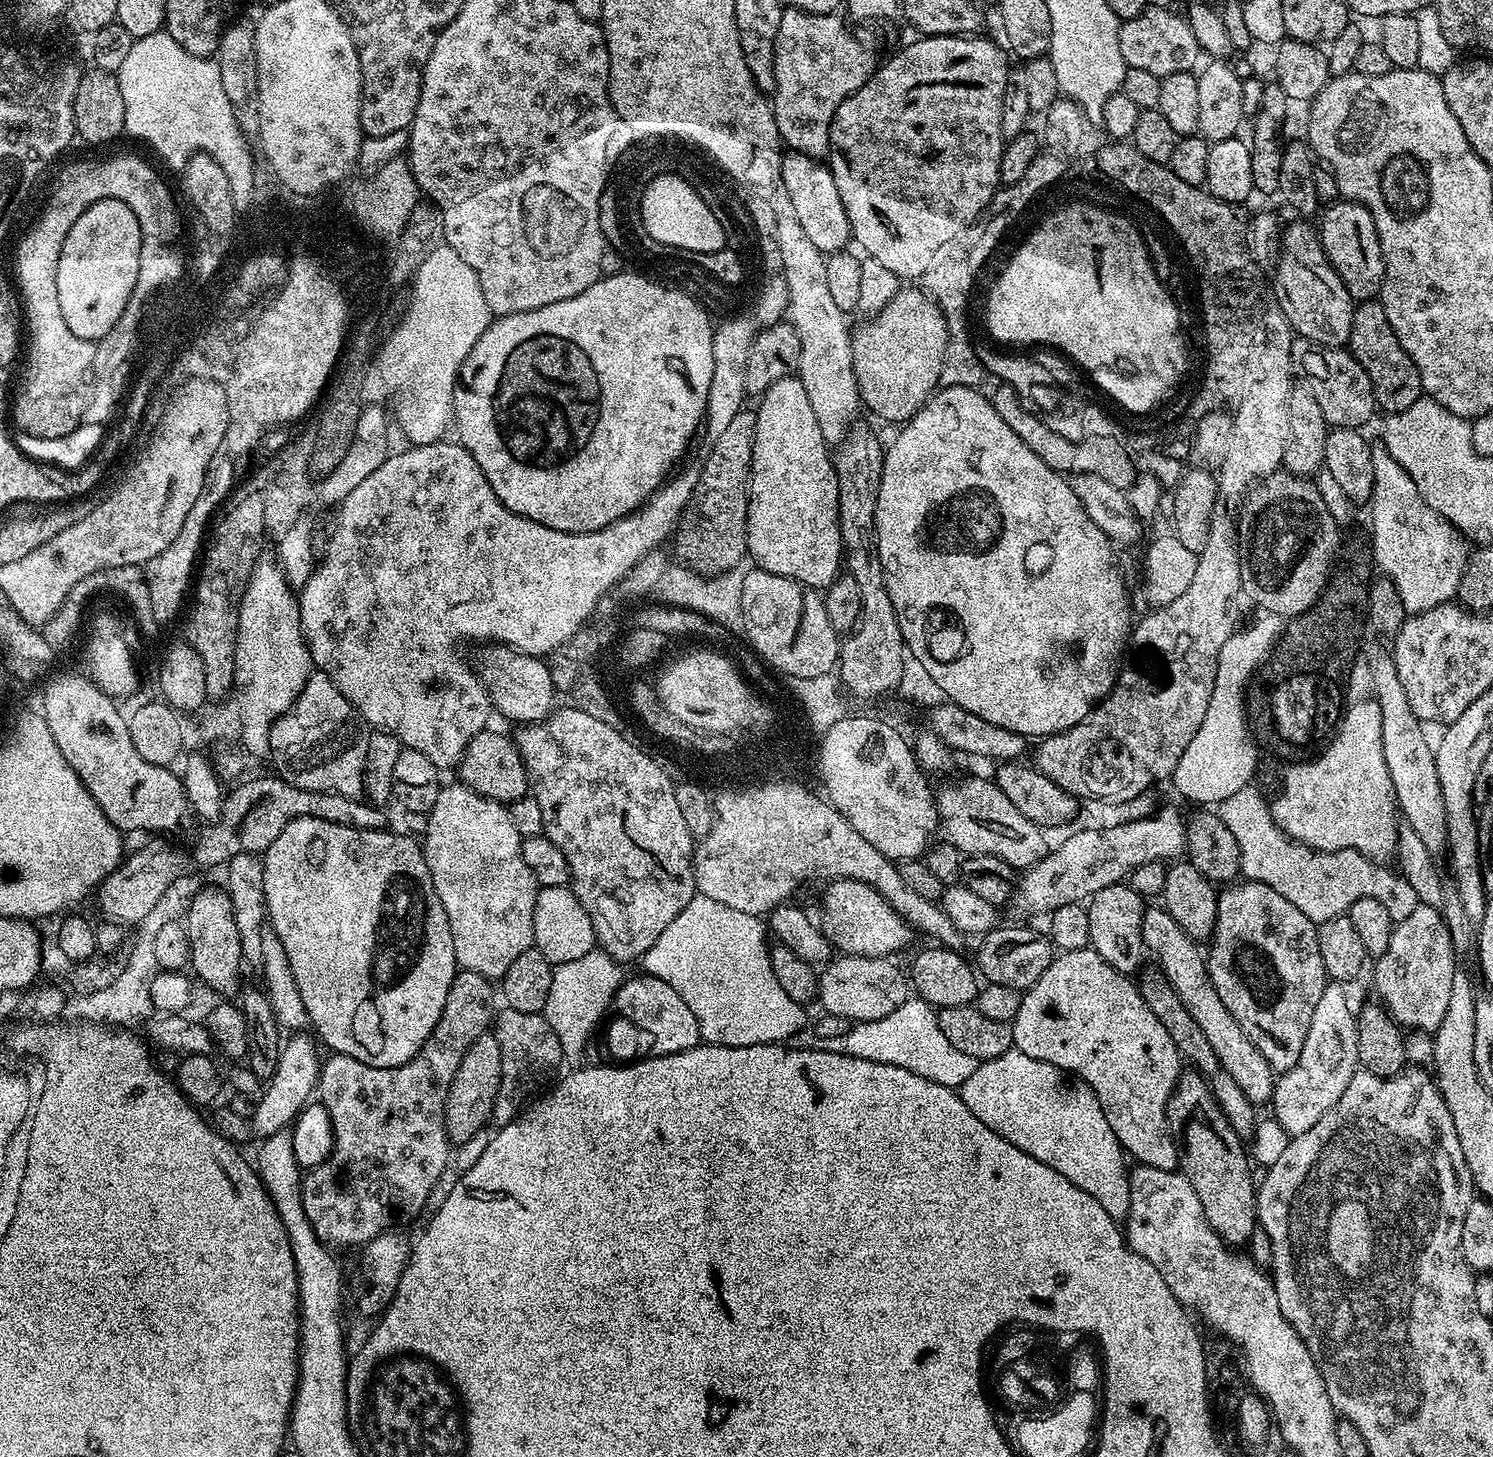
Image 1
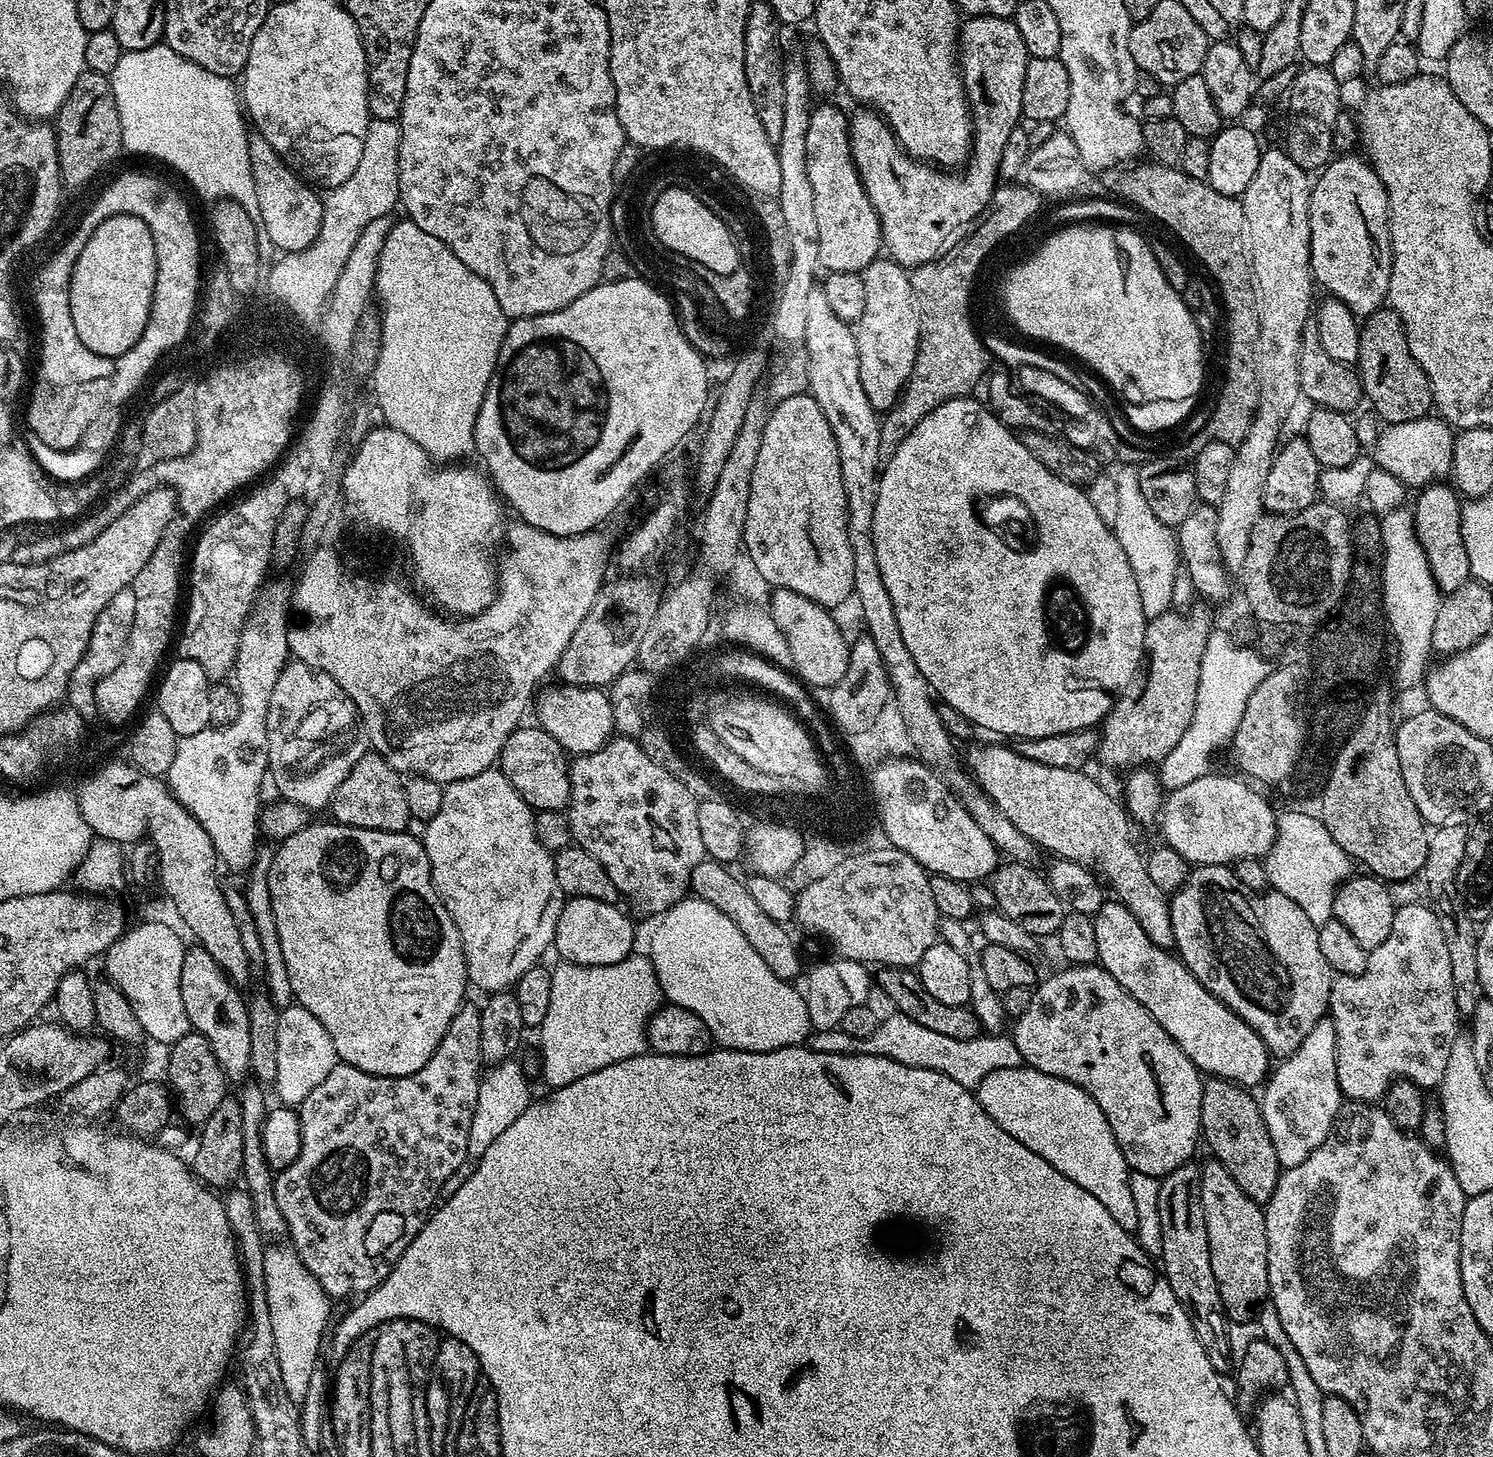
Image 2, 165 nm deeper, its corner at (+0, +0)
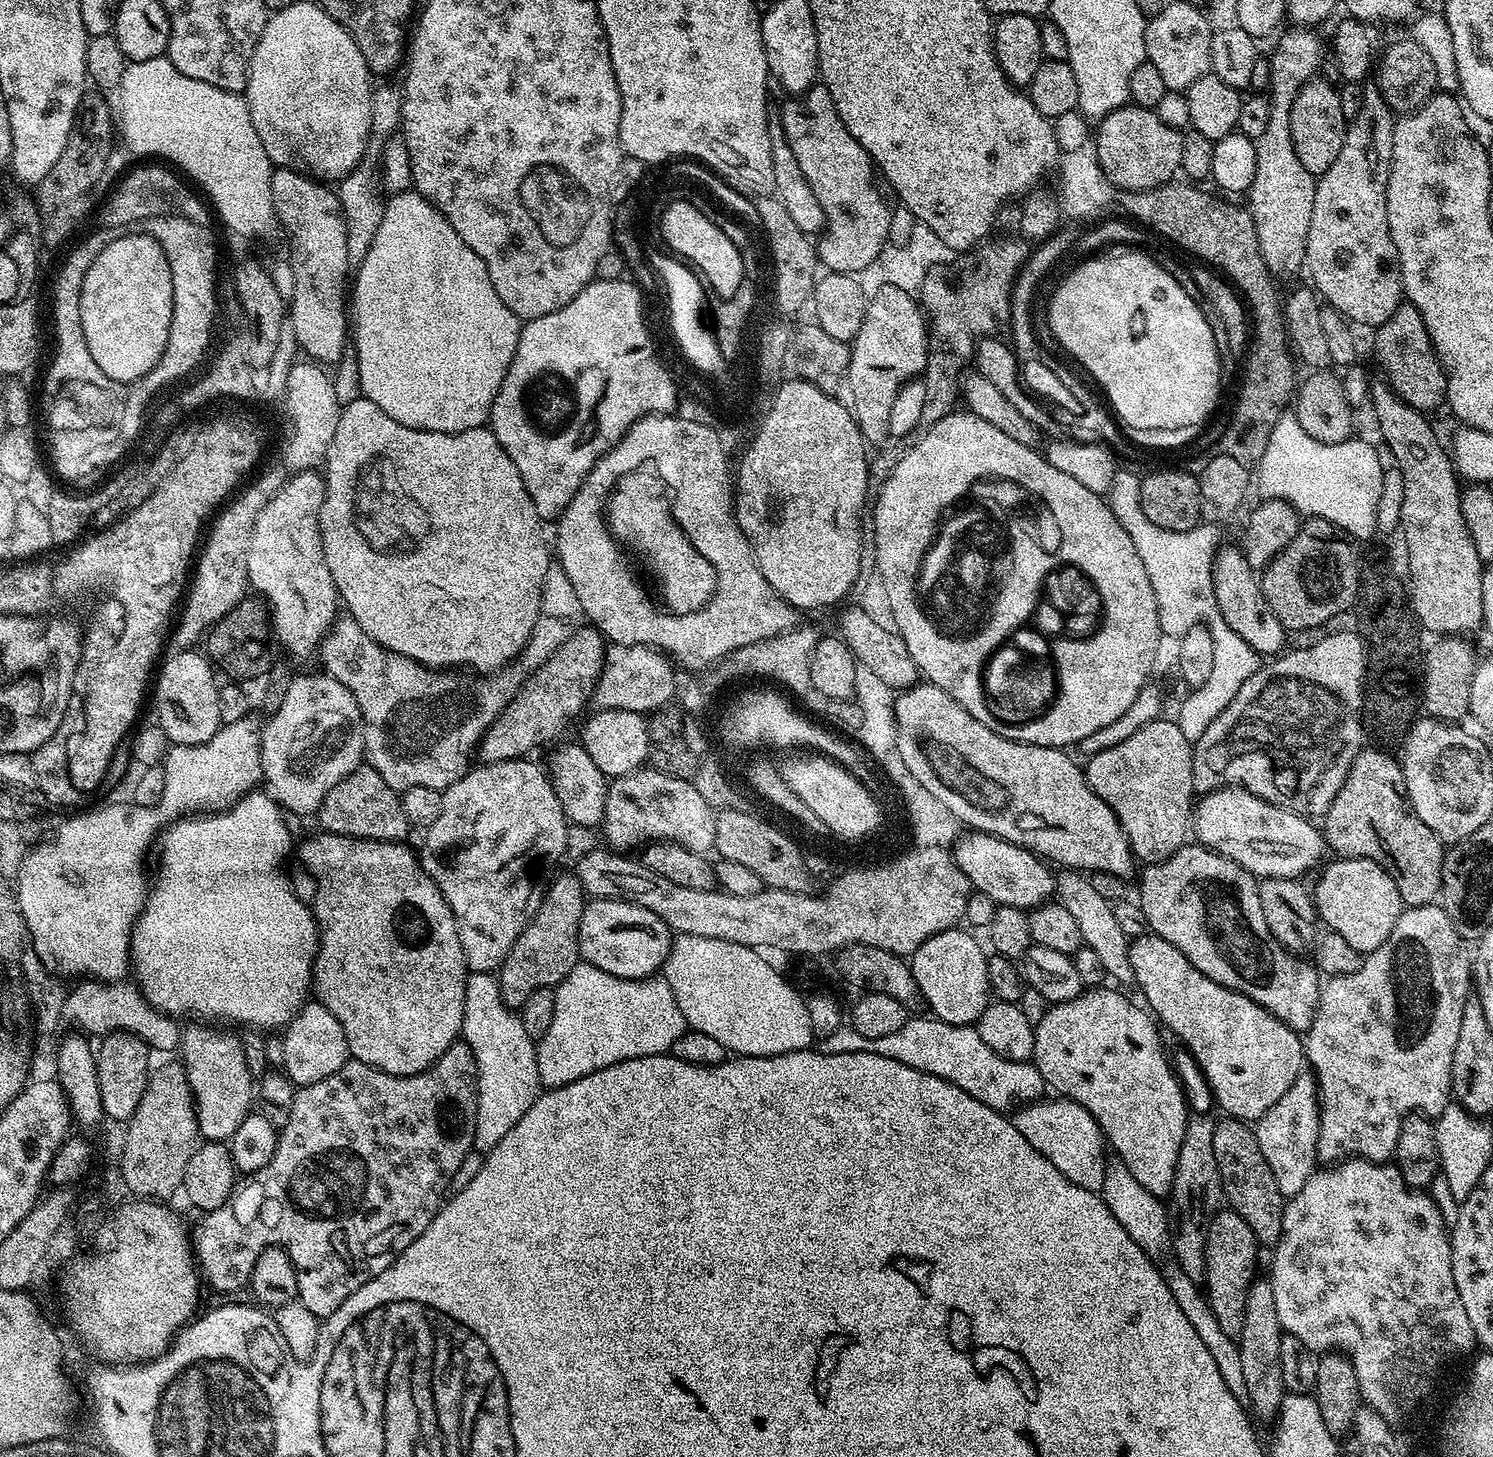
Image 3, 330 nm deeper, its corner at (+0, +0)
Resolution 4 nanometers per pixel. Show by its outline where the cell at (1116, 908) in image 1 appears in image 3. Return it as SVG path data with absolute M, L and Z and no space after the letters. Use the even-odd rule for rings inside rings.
M1145 934L1129 943L1128 953L1135 987L1140 987L1144 995L1143 1003L1192 1051L1221 1110L1231 1119L1258 1121L1305 1071L1306 1044L1301 1033L1246 998L1246 994L1232 992L1206 978L1182 950L1161 936Z

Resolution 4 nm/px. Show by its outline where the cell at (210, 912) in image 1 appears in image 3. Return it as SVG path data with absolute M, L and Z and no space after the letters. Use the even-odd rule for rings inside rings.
M192 1022L192 1024L183 1029L182 1032L182 1051L184 1050L184 1057L182 1057L182 1063L184 1065L184 1070L188 1075L189 1088L192 1091L192 1096L195 1100L196 1114L197 1114L197 1124L200 1127L200 1135L205 1141L219 1141L219 1142L228 1142L231 1141L234 1130L238 1130L238 1126L242 1126L242 1122L246 1119L247 1116L253 1111L254 1105L252 1105L252 1096L254 1100L254 1078L250 1074L250 1070L246 1066L246 1054L242 1050L240 1045L239 1035L233 1034L231 1036L228 1032L223 1032L223 1027L213 1026L208 1022Z

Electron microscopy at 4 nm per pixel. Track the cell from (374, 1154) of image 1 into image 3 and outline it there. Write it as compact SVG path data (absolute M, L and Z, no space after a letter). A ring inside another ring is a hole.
M463 1042L452 1044L446 1049L442 1055L432 1063L425 1072L419 1072L413 1076L395 1076L394 1074L386 1074L377 1068L371 1068L368 1064L363 1064L361 1060L349 1059L348 1063L343 1064L338 1071L330 1074L330 1078L322 1078L322 1082L314 1082L306 1084L296 1089L296 1097L291 1106L288 1107L288 1121L282 1125L278 1132L276 1141L276 1149L274 1150L274 1158L270 1158L270 1162L266 1162L266 1166L262 1166L262 1170L251 1173L247 1177L248 1180L244 1185L242 1183L232 1193L231 1199L227 1200L218 1209L205 1211L202 1218L204 1221L200 1224L200 1229L194 1232L194 1255L198 1265L198 1271L202 1277L203 1283L208 1284L216 1292L236 1292L240 1287L247 1285L252 1279L252 1271L254 1270L254 1262L258 1262L258 1254L262 1254L264 1248L284 1248L288 1252L288 1256L294 1262L296 1267L296 1277L298 1278L298 1300L299 1303L306 1306L306 1310L310 1310L310 1314L314 1314L318 1318L327 1318L330 1314L334 1314L334 1310L338 1310L338 1306L342 1306L342 1302L346 1302L346 1298L350 1298L350 1294L354 1294L354 1290L358 1290L366 1282L373 1280L378 1274L382 1274L382 1270L390 1267L393 1260L402 1254L402 1250L406 1250L406 1246L410 1246L410 1242L414 1242L422 1234L422 1230L426 1230L426 1226L430 1226L430 1222L440 1212L440 1205L445 1203L446 1195L449 1191L452 1179L454 1178L454 1170L458 1170L458 1166L462 1166L462 1158L466 1158L468 1152L474 1148L474 1126L476 1125L476 1111L478 1110L478 1066L474 1058L474 1050L470 1050L470 1046Z

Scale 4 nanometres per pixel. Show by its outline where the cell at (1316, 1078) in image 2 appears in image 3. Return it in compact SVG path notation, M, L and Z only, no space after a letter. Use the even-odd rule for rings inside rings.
M1300 1073L1294 1085L1256 1122L1254 1131L1278 1188L1286 1198L1296 1196L1316 1171L1320 1129L1319 1085L1313 1073Z

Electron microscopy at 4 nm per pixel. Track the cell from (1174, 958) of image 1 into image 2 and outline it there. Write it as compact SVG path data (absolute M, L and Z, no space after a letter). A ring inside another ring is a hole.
M980 744L970 749L966 768L980 791L993 800L1026 838L1036 843L1037 849L1045 848L1053 852L1053 857L1080 863L1099 874L1107 887L1116 891L1115 899L1138 918L1138 926L1146 930L1150 942L1167 949L1173 947L1169 897L1158 890L1146 871L1144 856L1132 841L1133 825L1123 803L1117 797L1115 800L1094 777L1079 768L1058 770L1058 766L1030 762L1015 747L1003 748L1000 744Z

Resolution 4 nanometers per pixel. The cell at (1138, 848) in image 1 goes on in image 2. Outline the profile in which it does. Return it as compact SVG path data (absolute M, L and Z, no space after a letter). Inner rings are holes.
M1209 774L1202 778L1194 778L1187 786L1171 789L1163 797L1158 817L1163 843L1173 848L1189 865L1226 864L1252 857L1264 858L1272 848L1277 836L1277 813L1272 813L1269 802L1263 795L1249 791L1243 779L1235 780L1232 776L1216 776Z

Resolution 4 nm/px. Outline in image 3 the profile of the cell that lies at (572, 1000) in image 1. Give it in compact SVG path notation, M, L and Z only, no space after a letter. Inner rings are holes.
M578 962L564 981L555 985L554 991L554 1018L550 1030L535 1041L538 1078L545 1089L570 1086L570 1082L578 1082L578 1078L586 1078L586 1074L606 1070L606 1066L630 1058L663 1056L686 1031L684 1015L678 1008L674 990L670 990L668 981L663 978L627 980L606 974L606 970L598 970L593 964Z

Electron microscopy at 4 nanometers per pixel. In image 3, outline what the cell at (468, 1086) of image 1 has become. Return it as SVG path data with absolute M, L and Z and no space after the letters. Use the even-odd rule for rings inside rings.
M575 874L551 877L543 893L540 908L518 934L514 946L498 969L502 998L509 1008L518 1010L534 990L562 983L580 960L578 926L584 913L586 893Z

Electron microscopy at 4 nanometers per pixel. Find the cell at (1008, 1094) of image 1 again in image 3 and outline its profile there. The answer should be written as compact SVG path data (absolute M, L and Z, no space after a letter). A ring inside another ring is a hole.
M1041 1098L1030 1104L1017 1107L1014 1112L1014 1123L1018 1134L1041 1152L1046 1159L1054 1162L1058 1170L1071 1184L1082 1186L1097 1194L1103 1193L1106 1166L1109 1157L1106 1152L1106 1137L1098 1126L1090 1110L1083 1108L1078 1102L1063 1098L1048 1100Z

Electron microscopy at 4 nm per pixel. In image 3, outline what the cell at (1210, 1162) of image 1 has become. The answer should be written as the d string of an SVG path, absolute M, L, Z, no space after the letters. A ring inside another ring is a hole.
M1231 1210L1217 1211L1208 1223L1208 1241L1204 1257L1206 1266L1206 1295L1211 1319L1220 1327L1224 1336L1229 1336L1232 1342L1239 1341L1242 1334L1242 1320L1246 1314L1246 1300L1253 1280L1257 1279L1256 1251L1258 1245L1250 1226L1240 1215Z

